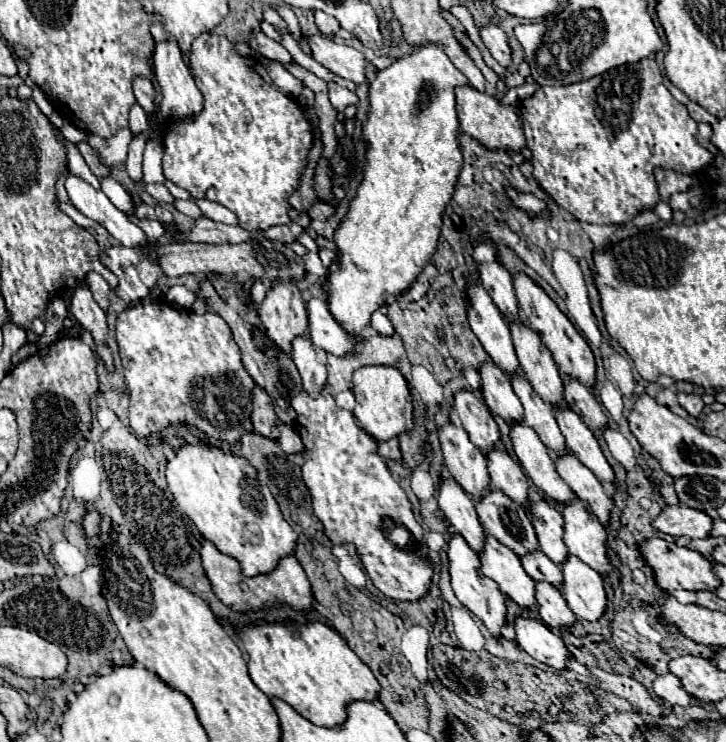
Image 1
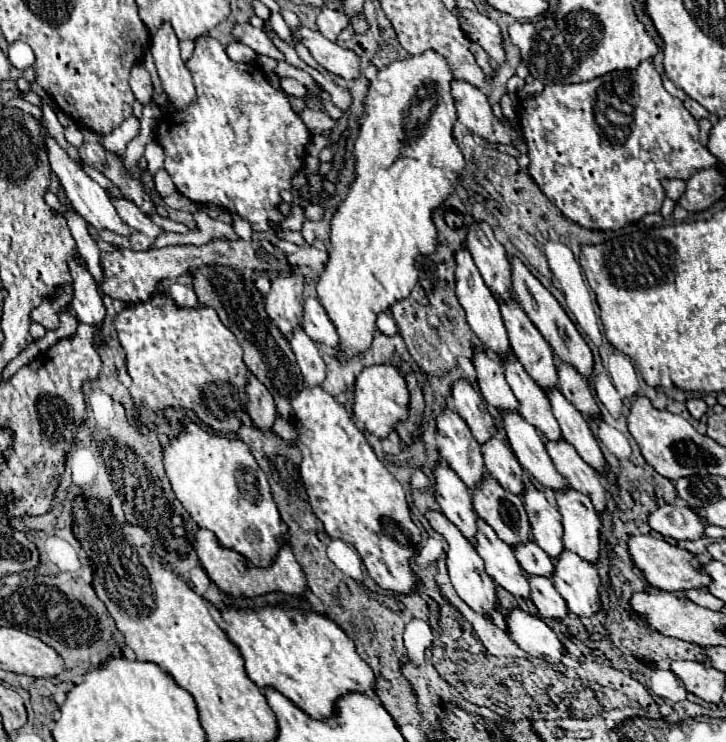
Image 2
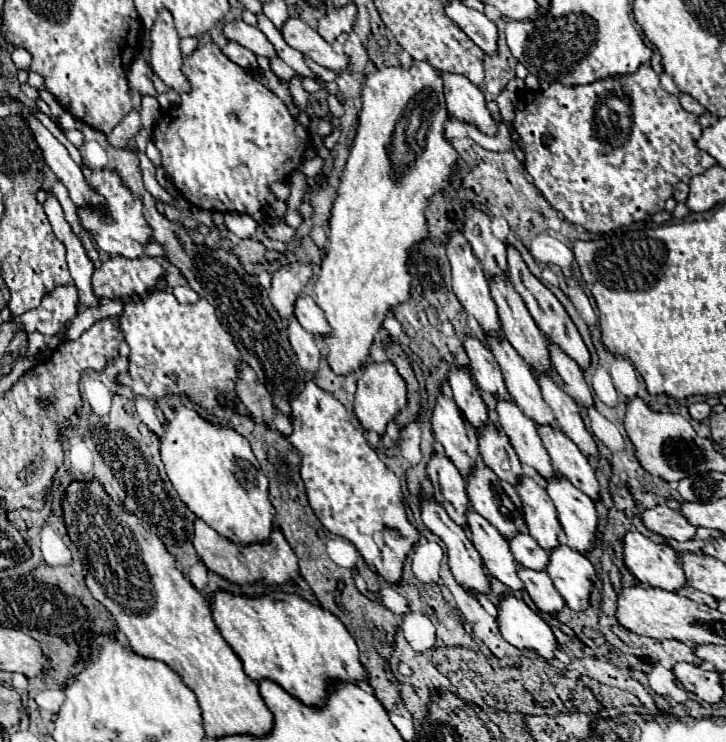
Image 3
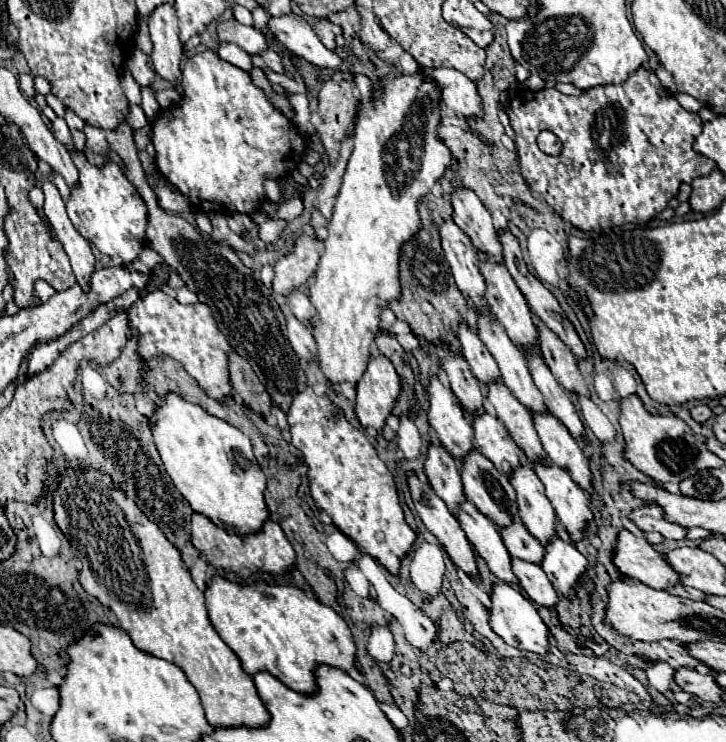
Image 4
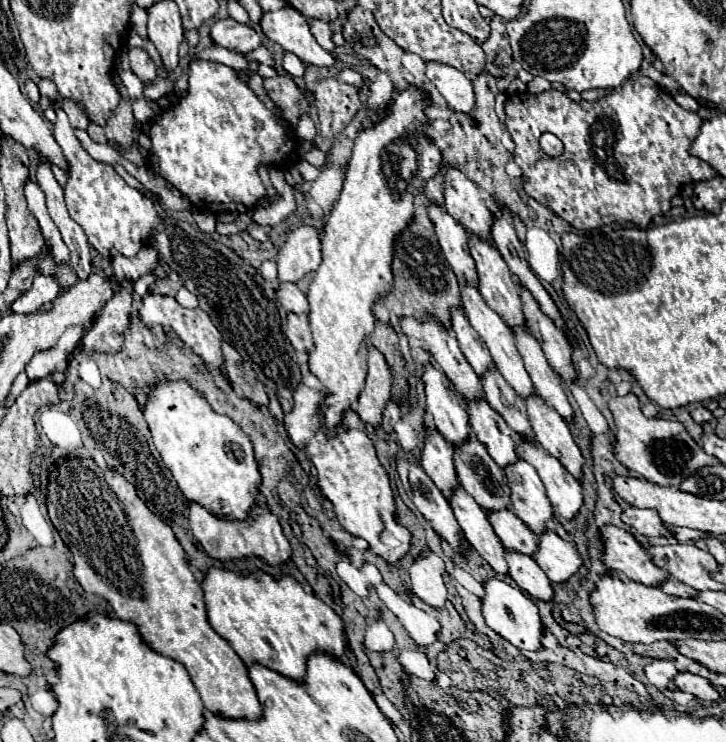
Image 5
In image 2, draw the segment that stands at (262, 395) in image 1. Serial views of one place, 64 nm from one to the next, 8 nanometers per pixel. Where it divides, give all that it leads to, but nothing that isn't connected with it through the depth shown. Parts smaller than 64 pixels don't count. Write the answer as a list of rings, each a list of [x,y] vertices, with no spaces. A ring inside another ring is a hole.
[[[248,374],[248,382],[246,382],[246,412],[252,418],[254,426],[262,430],[272,428],[276,420],[276,406],[272,394],[252,374]]]

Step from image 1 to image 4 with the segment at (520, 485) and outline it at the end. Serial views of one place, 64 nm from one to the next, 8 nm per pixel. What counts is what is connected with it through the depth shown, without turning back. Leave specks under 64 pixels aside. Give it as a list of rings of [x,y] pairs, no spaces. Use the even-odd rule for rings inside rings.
[[[488,412],[474,414],[474,436],[480,452],[486,458],[490,458],[500,472],[510,474],[514,468],[520,466],[518,460],[520,448],[516,446],[510,432],[496,416]]]

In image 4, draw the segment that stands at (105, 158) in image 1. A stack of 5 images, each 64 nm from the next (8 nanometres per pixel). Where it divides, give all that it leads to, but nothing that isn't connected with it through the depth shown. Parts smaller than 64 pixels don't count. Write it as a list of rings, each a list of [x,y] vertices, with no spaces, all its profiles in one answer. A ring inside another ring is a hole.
[[[138,104],[130,106],[130,114],[126,116],[126,122],[132,126],[132,130],[138,130],[138,128],[144,128],[144,126],[150,124],[146,114],[144,114],[144,108],[138,106]]]

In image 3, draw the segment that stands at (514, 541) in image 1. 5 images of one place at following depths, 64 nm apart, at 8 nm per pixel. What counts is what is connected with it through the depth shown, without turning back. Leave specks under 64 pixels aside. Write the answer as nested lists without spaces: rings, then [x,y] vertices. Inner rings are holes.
[[[476,466],[468,476],[466,476],[466,492],[468,492],[468,500],[472,504],[472,508],[484,516],[490,524],[494,524],[498,528],[498,532],[504,538],[512,538],[518,532],[526,532],[526,524],[524,524],[524,514],[522,514],[522,504],[518,498],[518,492],[512,484],[502,482],[490,468],[486,466]]]

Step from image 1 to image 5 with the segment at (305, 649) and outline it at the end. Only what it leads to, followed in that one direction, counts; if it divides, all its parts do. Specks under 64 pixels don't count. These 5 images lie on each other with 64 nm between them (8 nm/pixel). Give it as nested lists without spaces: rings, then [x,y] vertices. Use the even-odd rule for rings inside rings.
[[[208,568],[202,590],[206,594],[206,610],[208,610],[208,622],[210,626],[230,642],[230,646],[236,650],[236,654],[244,660],[246,666],[252,662],[258,662],[262,666],[268,666],[292,680],[302,680],[306,674],[306,658],[314,652],[328,652],[336,658],[344,656],[346,650],[346,634],[340,616],[328,608],[322,600],[318,600],[314,594],[306,594],[302,584],[294,580],[294,576],[284,574],[280,578],[270,576],[264,570],[254,570],[250,574],[234,572],[226,568]]]

